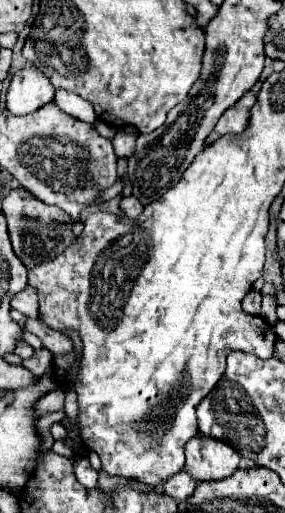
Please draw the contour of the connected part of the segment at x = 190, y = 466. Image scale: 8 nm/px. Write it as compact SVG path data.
M194 436L186 448L184 470L198 482L222 480L238 470L240 454L222 440L210 436Z

